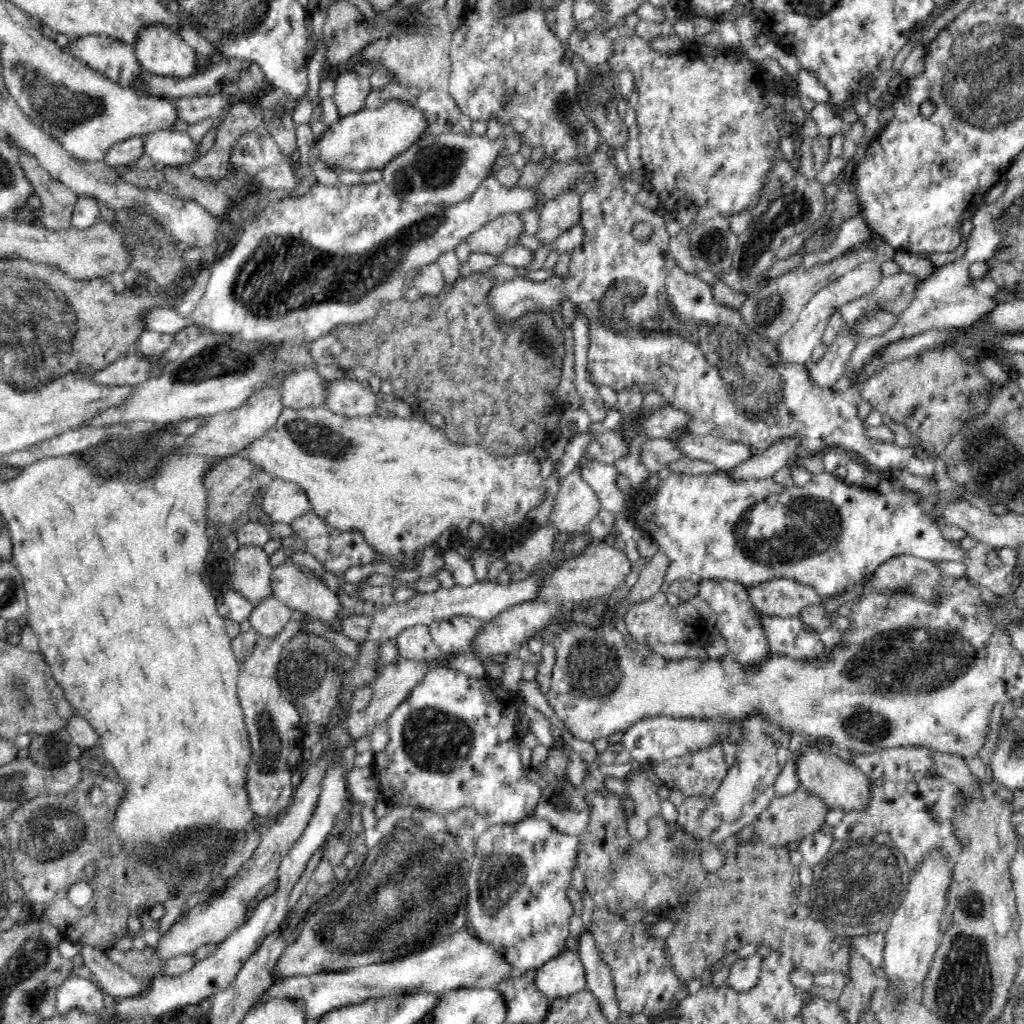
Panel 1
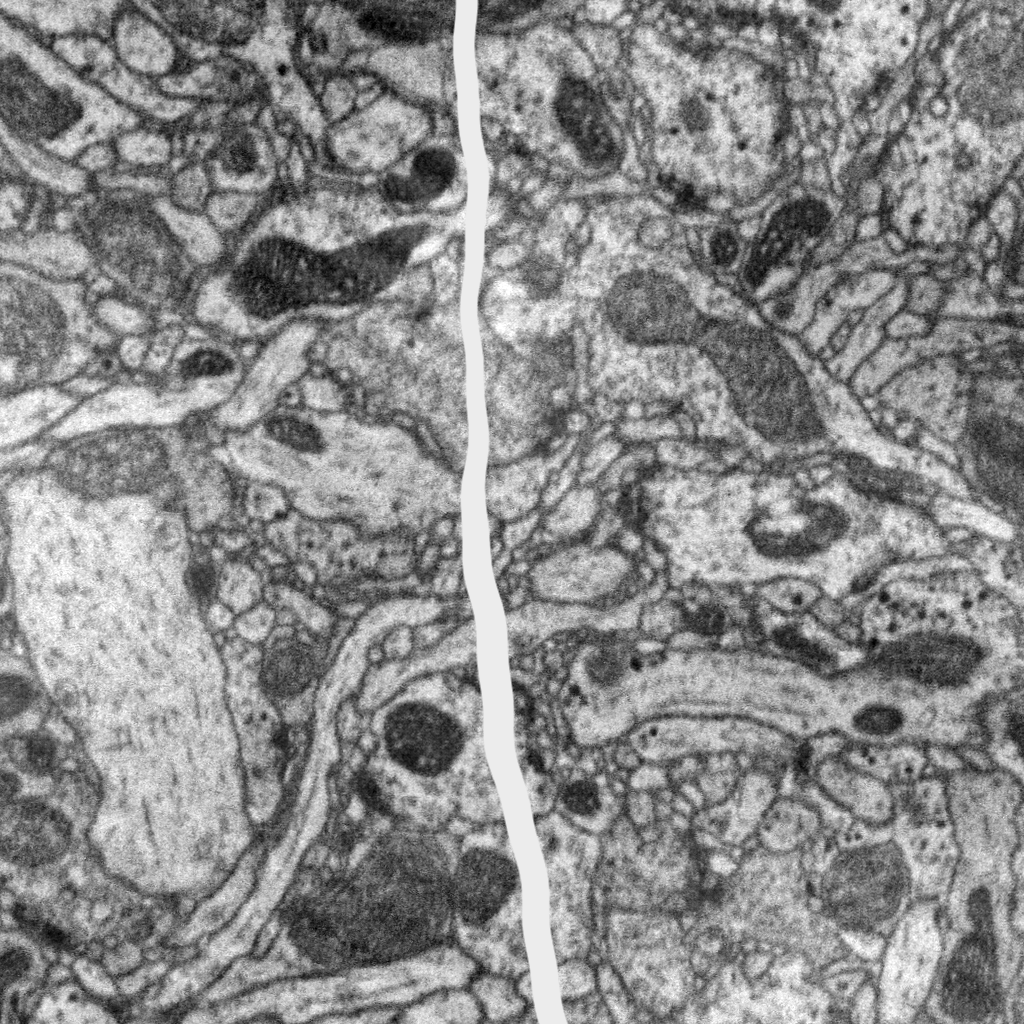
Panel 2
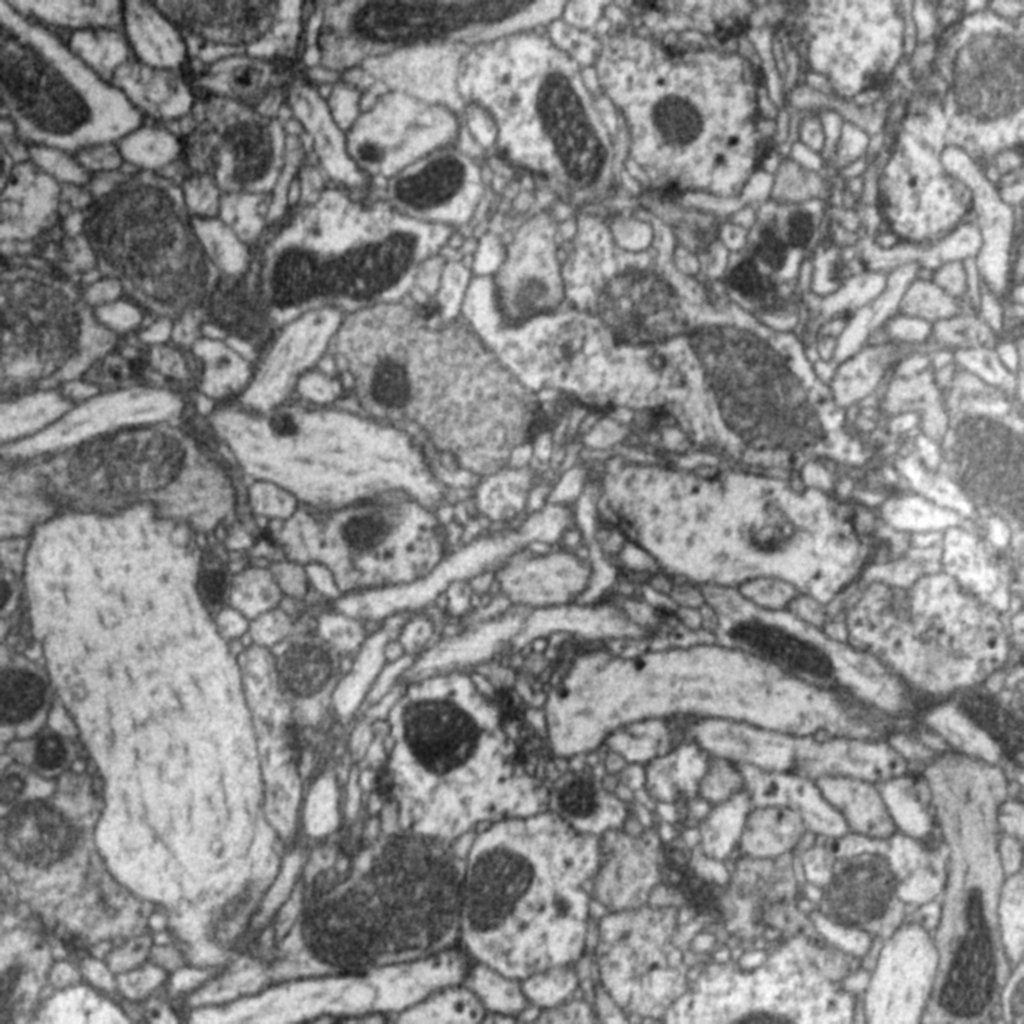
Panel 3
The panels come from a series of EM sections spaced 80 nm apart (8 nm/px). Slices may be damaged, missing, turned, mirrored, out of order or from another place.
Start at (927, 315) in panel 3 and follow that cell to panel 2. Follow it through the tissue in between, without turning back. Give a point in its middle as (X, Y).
(926, 293)

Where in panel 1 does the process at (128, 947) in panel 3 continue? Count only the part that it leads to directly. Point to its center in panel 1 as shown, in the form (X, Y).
(143, 964)

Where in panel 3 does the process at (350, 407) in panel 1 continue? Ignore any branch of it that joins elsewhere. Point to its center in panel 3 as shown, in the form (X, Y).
(317, 387)

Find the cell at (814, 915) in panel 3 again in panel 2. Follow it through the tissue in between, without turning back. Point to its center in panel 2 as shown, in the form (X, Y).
(868, 946)

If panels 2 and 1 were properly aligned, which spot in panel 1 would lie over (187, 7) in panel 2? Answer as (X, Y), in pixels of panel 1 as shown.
(202, 6)

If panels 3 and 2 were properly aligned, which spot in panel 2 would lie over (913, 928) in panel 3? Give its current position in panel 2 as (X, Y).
(917, 928)

